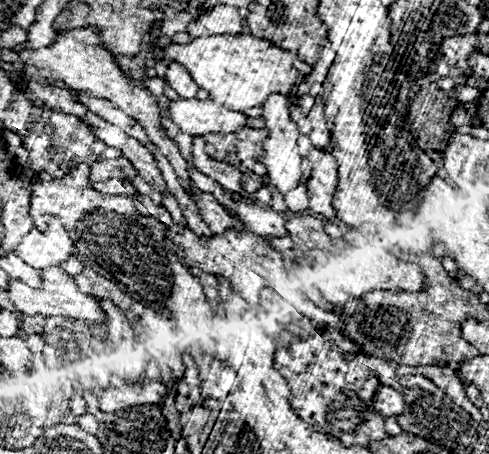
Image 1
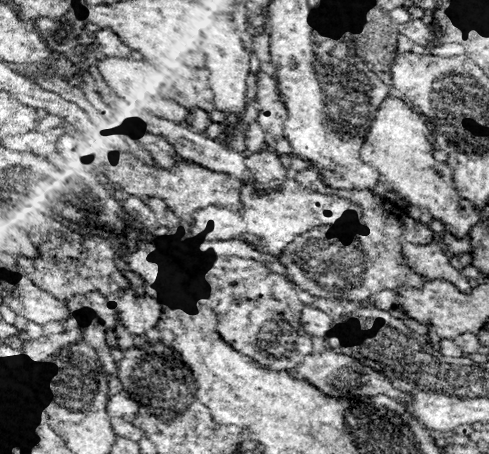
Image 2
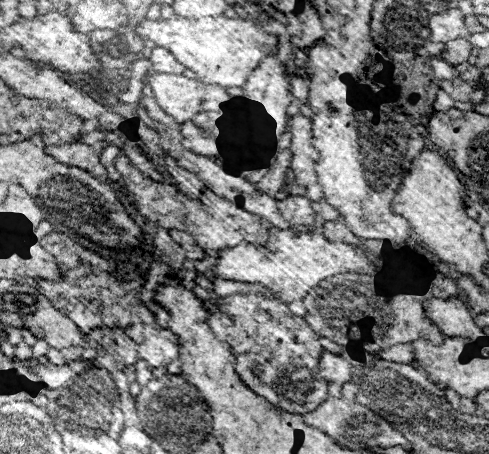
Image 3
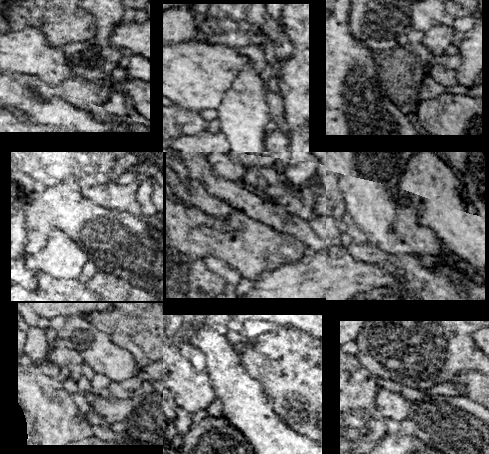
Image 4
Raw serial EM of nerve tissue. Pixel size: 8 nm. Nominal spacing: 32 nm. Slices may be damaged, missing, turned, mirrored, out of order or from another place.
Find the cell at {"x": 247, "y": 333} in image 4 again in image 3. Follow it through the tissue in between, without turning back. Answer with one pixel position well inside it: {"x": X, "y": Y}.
{"x": 222, "y": 288}

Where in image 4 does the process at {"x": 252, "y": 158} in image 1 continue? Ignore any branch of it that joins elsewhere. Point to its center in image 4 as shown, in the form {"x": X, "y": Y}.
{"x": 209, "y": 148}

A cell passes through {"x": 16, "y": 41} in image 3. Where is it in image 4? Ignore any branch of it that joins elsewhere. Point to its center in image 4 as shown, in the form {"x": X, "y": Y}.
{"x": 26, "y": 52}

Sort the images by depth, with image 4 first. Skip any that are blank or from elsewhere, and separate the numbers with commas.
4, 3, 2, 1

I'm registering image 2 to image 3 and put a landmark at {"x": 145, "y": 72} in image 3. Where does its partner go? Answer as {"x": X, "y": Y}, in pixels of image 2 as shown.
{"x": 91, "y": 56}

